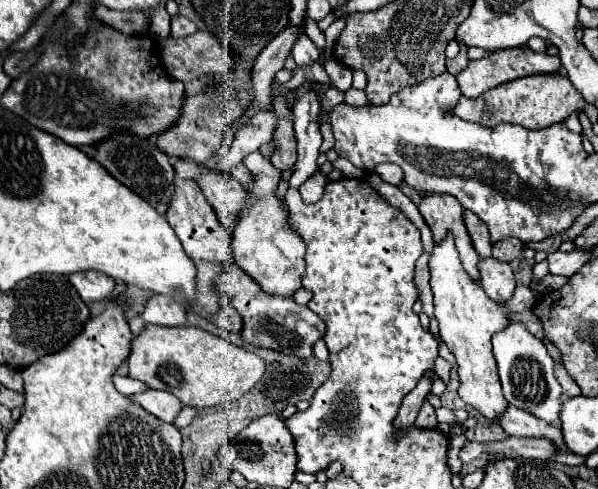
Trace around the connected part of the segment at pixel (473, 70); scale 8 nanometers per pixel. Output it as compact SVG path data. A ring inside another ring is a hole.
M520 47L520 49L508 49L508 51L494 51L492 55L488 55L484 59L470 61L466 65L466 69L456 75L456 79L458 79L458 85L460 85L464 97L478 97L484 91L494 89L496 85L512 81L512 79L538 75L538 73L558 73L558 71L562 73L560 57L552 57L552 55L546 55L546 53L536 53L528 47Z

